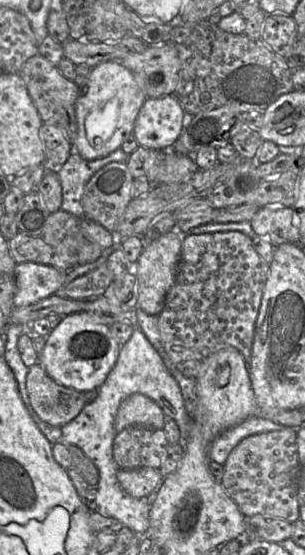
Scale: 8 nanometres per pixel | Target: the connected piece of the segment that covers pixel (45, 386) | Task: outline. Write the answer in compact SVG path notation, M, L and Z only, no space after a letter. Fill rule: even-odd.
M39 362L29 367L26 389L35 413L42 421L53 426L63 427L77 417L87 404L83 392L59 384L46 373Z

